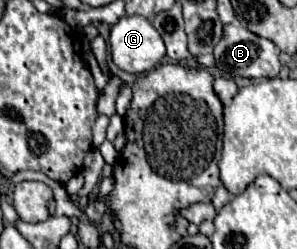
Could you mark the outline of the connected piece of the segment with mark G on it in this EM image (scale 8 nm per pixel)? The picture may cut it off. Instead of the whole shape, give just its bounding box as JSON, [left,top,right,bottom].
[110,16,166,74]

